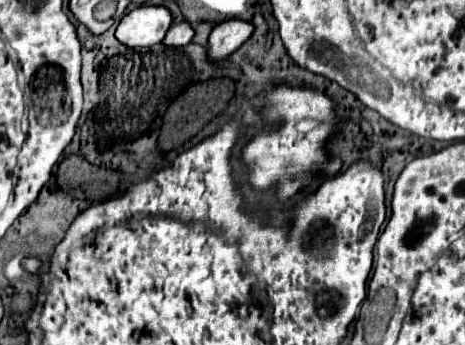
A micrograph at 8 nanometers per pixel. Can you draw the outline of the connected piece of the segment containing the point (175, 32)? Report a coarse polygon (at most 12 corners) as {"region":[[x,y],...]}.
{"region":[[184,20],[172,24],[166,46],[186,46],[194,38],[194,28]]}

